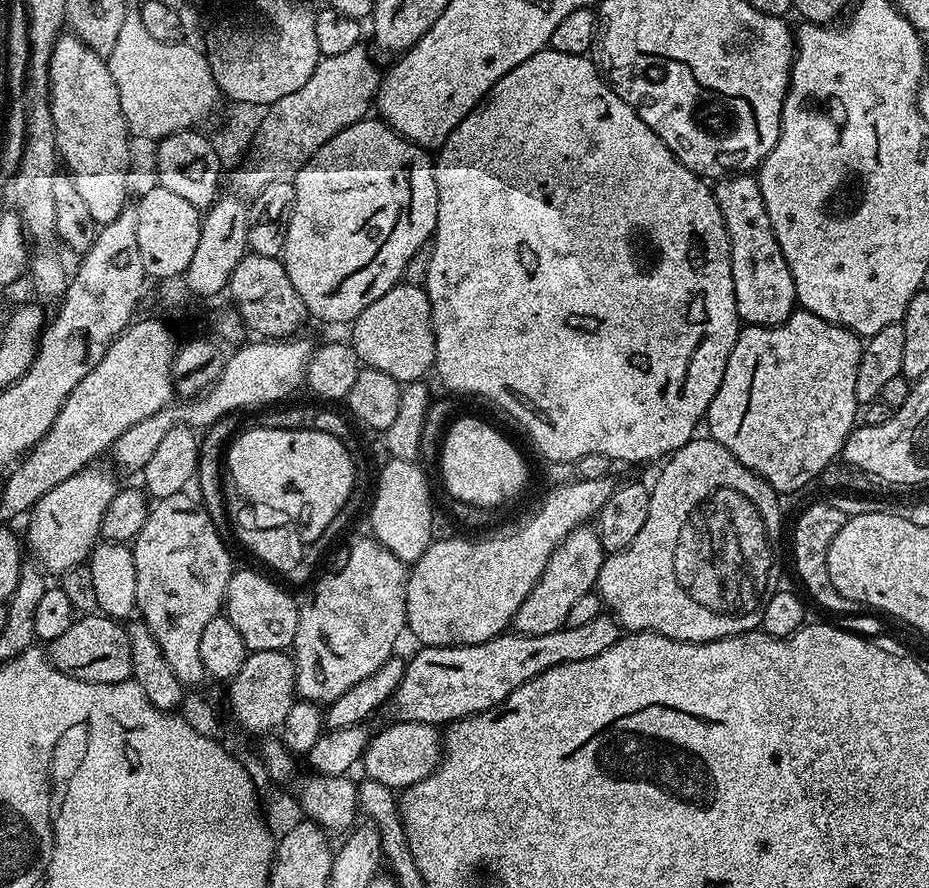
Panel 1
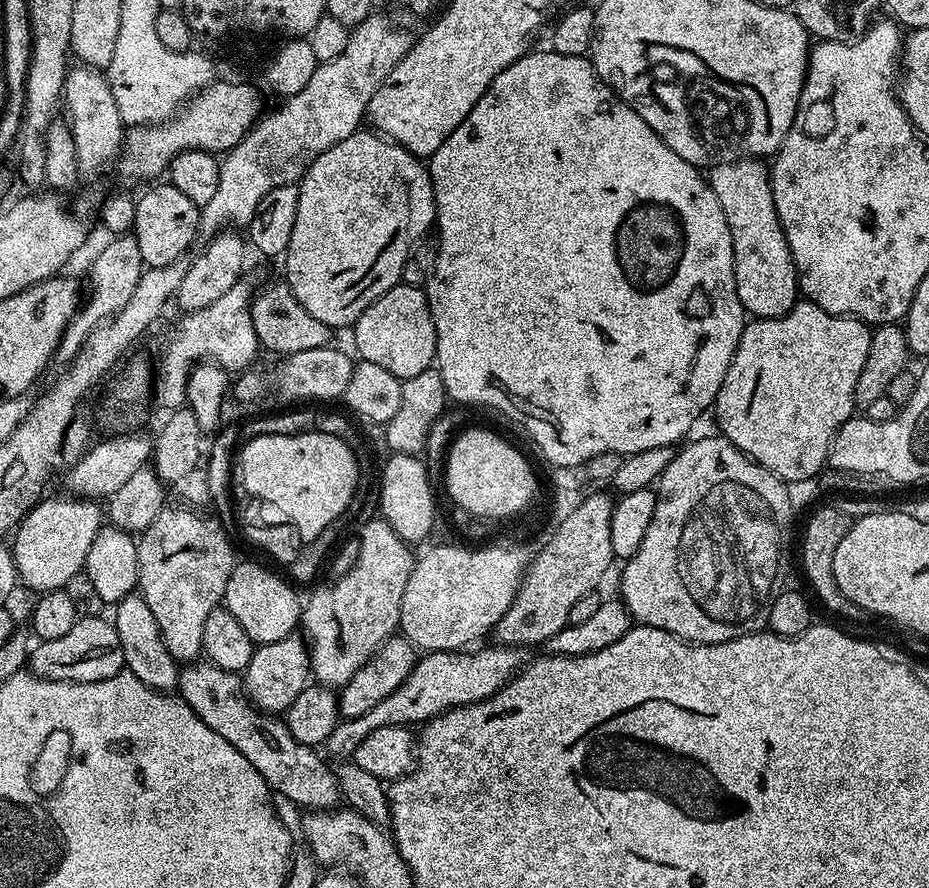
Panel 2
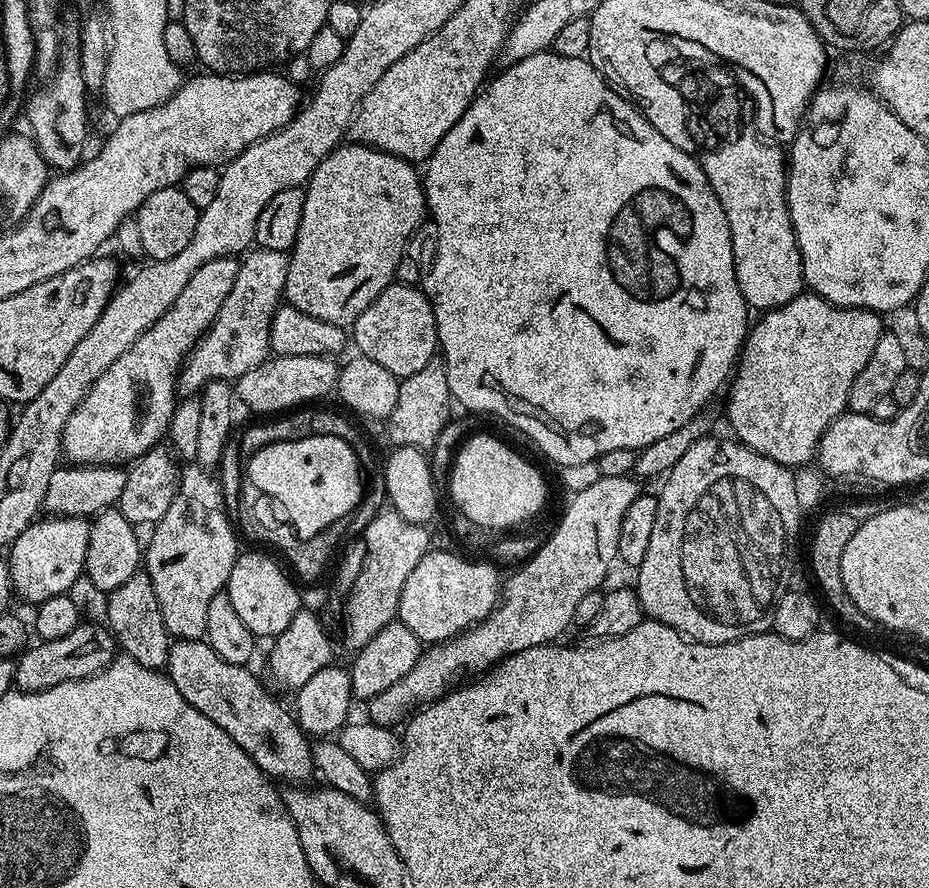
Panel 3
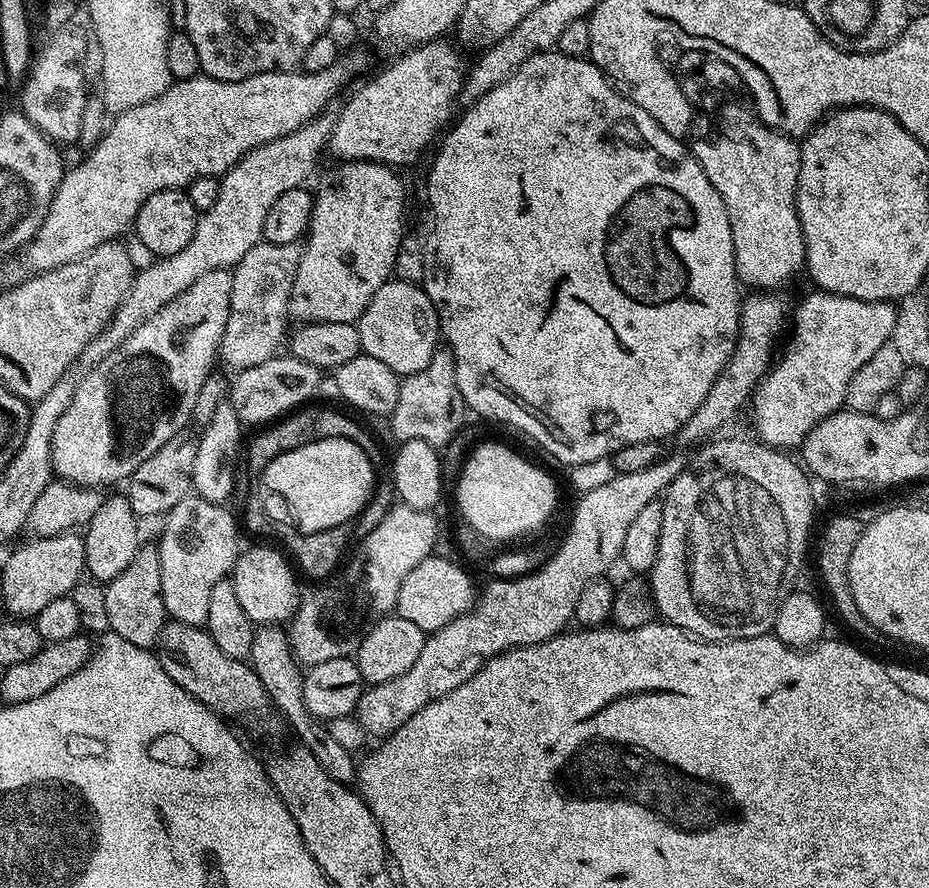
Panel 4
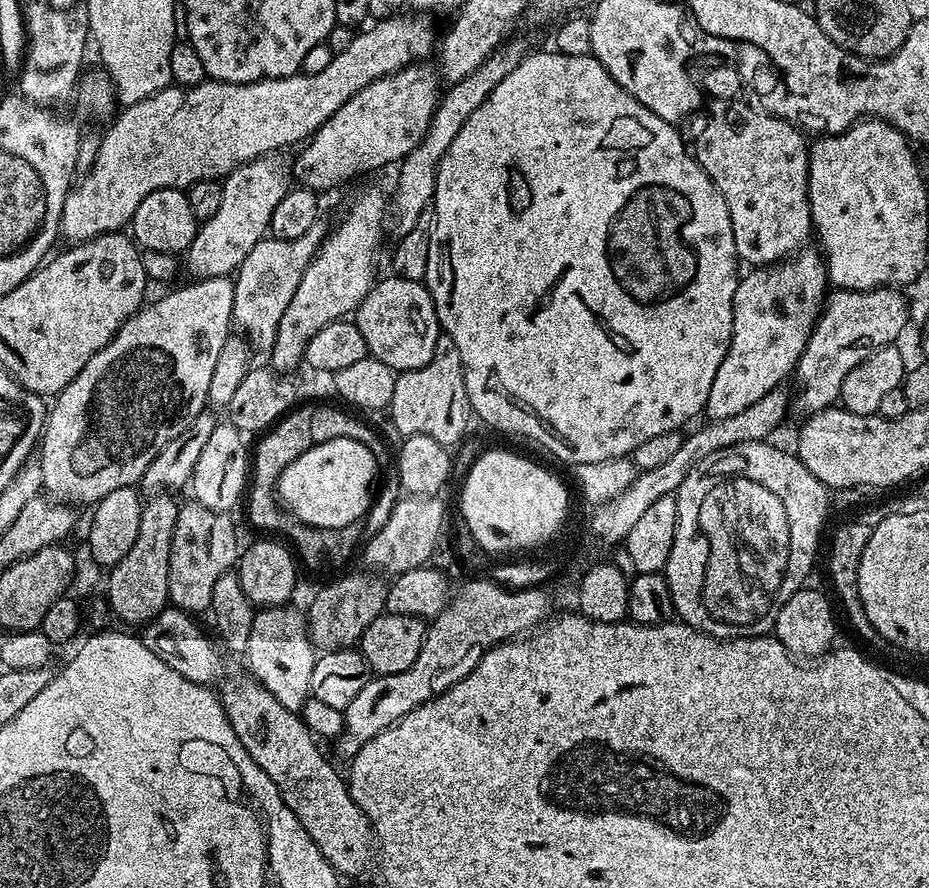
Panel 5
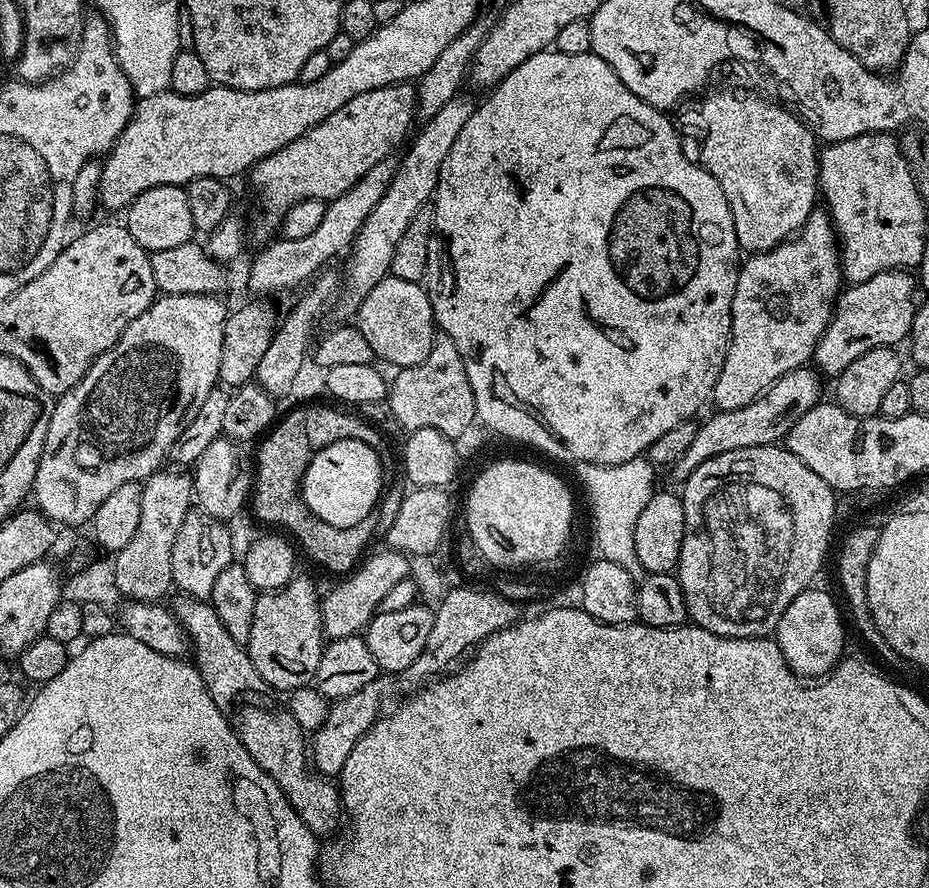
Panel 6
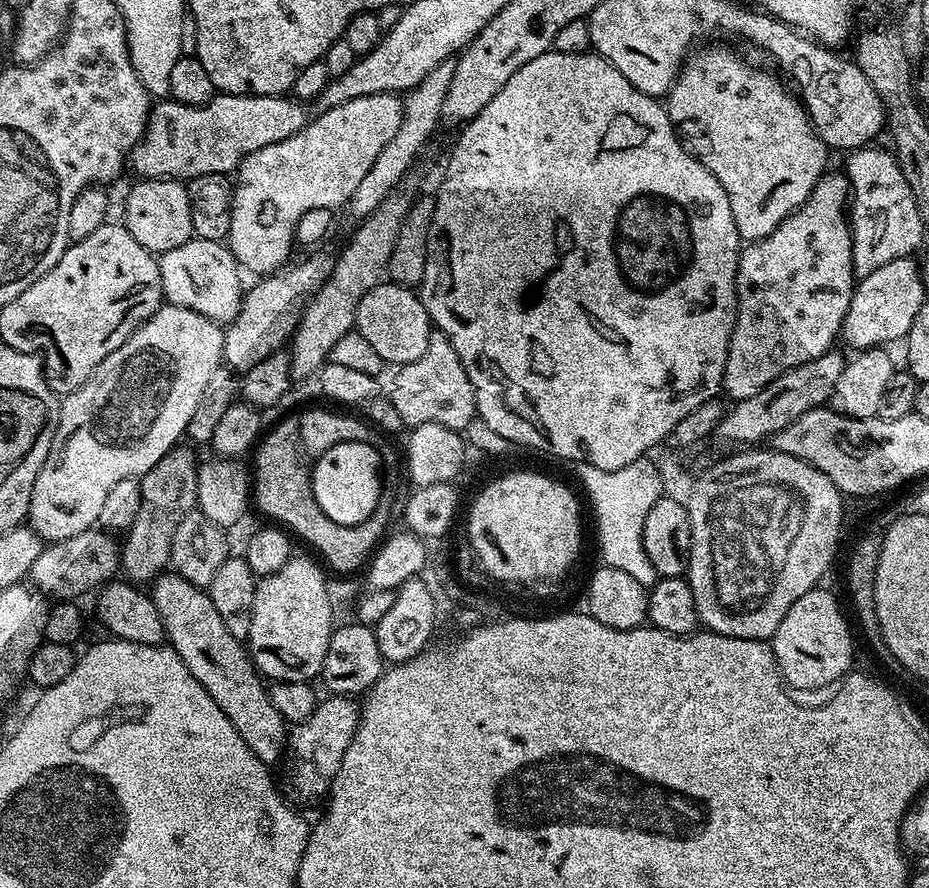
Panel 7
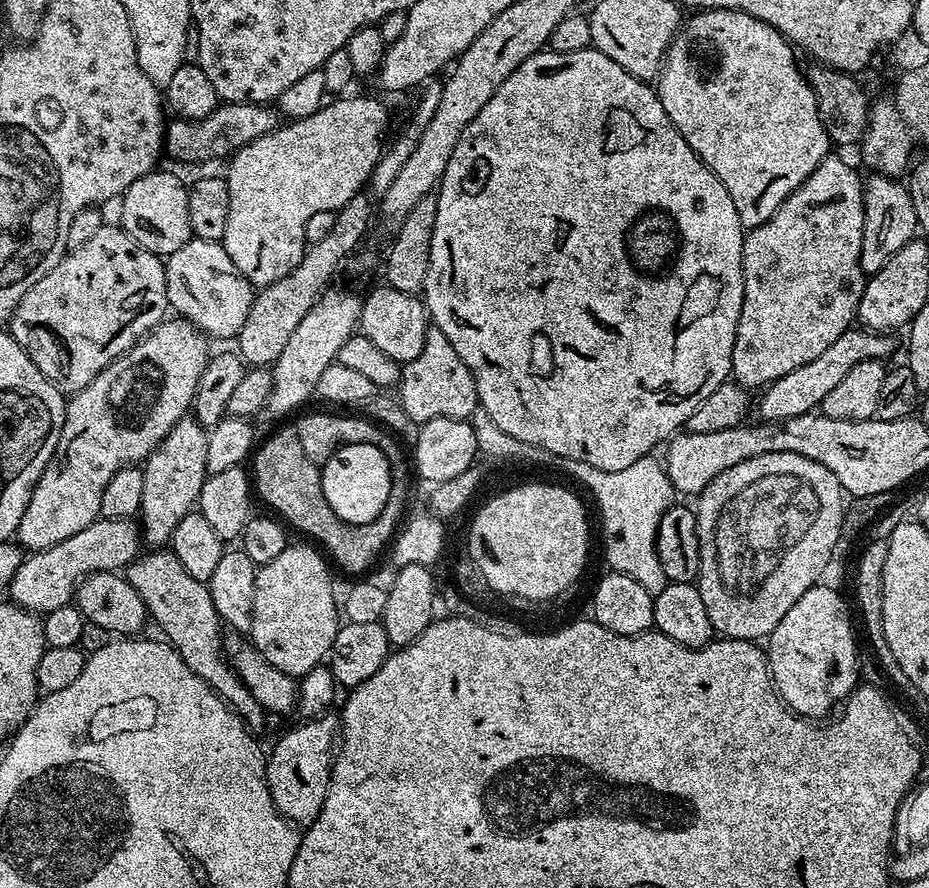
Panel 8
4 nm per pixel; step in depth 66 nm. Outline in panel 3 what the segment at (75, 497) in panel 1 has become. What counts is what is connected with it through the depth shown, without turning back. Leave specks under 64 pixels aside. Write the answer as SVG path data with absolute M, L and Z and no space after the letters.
M53 516L29 524L6 552L13 593L21 596L29 606L67 594L75 580L84 575L89 542L90 523L82 516Z

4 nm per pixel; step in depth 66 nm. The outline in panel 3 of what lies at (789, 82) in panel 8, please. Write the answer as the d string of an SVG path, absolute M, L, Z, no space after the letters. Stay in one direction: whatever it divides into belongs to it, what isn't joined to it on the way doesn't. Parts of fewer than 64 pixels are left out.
M764 139L760 144L752 144L752 152L716 152L716 156L708 156L708 169L704 173L718 202L722 202L722 210L726 210L734 254L734 274L749 309L771 310L790 303L805 291L806 285L802 258L784 193L788 181L785 149Z

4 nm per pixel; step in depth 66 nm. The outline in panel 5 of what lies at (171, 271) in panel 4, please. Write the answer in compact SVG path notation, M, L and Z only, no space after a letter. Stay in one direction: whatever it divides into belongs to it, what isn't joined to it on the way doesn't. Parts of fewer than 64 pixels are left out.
M269 154L252 160L226 177L222 183L222 203L218 206L214 218L203 221L196 229L196 236L188 247L189 277L205 280L215 276L232 276L241 262L258 246L260 240L269 235L270 218L274 214L274 206L282 202L282 198L293 187L294 168L284 154Z

